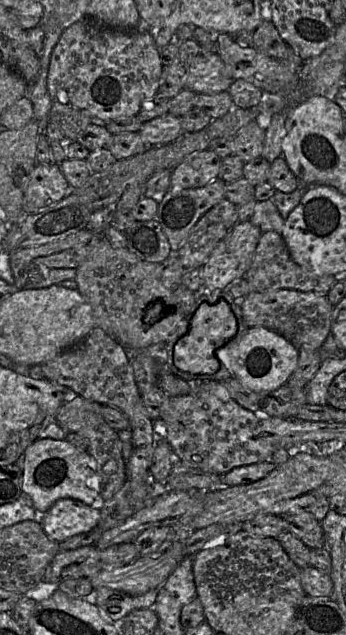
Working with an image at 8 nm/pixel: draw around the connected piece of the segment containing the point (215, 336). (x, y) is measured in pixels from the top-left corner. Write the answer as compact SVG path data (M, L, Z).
M220 298L214 304L202 302L188 321L191 324L190 331L183 334L174 346L174 364L180 370L195 375L216 373L220 367L217 350L221 349L228 339L235 338L238 331L235 314L227 301Z

